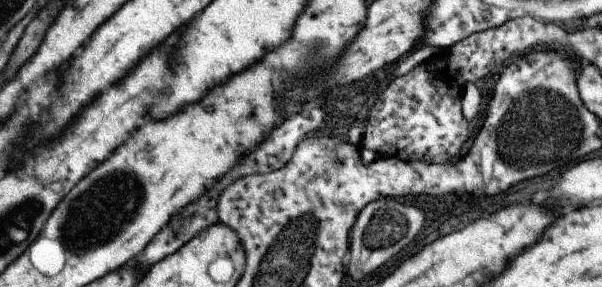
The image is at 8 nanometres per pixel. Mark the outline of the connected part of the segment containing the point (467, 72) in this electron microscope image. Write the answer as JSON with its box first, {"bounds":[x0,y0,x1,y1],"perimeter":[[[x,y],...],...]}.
{"bounds":[356,16,568,165],"perimeter":[[[524,16],[468,35],[442,49],[438,55],[394,78],[382,90],[382,95],[368,113],[368,131],[364,129],[364,135],[360,141],[356,141],[360,159],[366,165],[386,157],[398,157],[407,162],[450,163],[460,155],[460,149],[468,139],[468,125],[460,107],[464,83],[486,77],[512,53],[522,56],[528,47],[548,43],[568,45],[568,35],[555,23],[544,23]]]}

